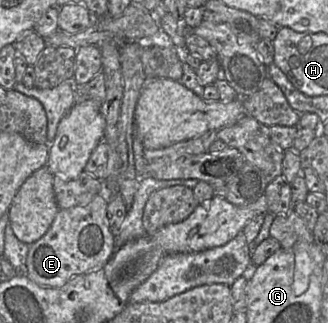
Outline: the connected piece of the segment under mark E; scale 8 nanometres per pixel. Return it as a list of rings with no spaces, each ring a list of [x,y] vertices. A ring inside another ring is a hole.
[[[100,193],[86,206],[58,209],[49,230],[29,246],[26,275],[35,283],[61,287],[71,278],[102,268],[115,253],[115,237],[109,228],[107,194]]]

